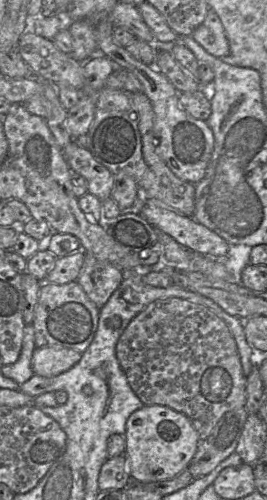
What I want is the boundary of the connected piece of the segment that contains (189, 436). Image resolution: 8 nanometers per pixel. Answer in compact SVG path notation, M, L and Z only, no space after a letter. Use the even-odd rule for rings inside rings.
M162 405L143 406L126 421L125 456L131 483L164 481L178 476L193 459L199 437L187 416Z

